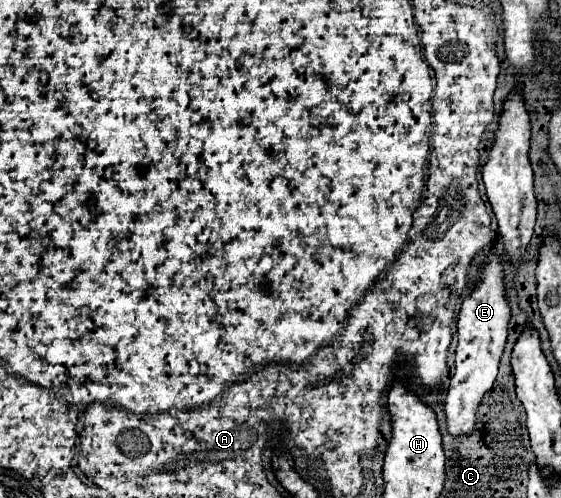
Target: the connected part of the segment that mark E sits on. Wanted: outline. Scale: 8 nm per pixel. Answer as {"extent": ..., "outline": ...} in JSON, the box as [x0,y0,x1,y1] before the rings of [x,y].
{"extent":[446,258,510,438],"outline":[[[490,258],[488,266],[482,272],[482,280],[478,282],[476,290],[462,302],[462,310],[458,316],[458,348],[456,348],[456,372],[452,376],[448,394],[446,394],[446,424],[448,434],[452,438],[468,436],[476,428],[476,412],[486,396],[492,390],[498,362],[504,350],[504,340],[508,338],[508,320],[510,320],[510,306],[504,294],[504,274],[502,264],[498,258]]]}

